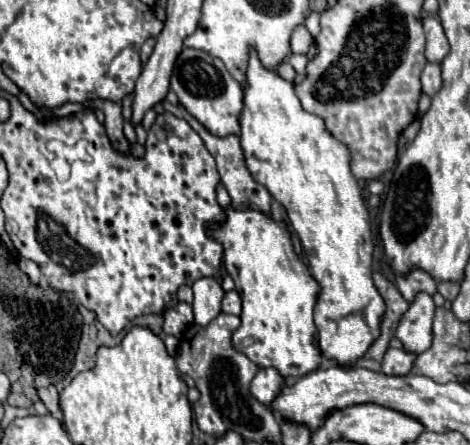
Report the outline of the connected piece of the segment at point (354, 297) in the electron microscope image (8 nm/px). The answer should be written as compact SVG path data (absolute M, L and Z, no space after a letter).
M250 53L250 63L248 63L248 71L246 71L246 87L244 87L244 109L240 113L240 139L242 139L242 151L244 151L244 157L246 157L246 165L248 169L252 171L252 177L264 185L270 195L280 203L284 205L286 209L286 215L288 215L288 221L292 225L292 229L298 233L300 237L300 243L304 247L304 253L308 257L308 265L310 265L310 273L312 277L318 281L320 285L320 297L318 297L318 303L316 303L316 309L314 309L314 323L316 323L316 331L318 331L318 345L320 345L320 351L326 359L334 359L340 367L352 367L360 357L364 357L364 353L370 349L370 345L378 339L380 335L380 321L382 321L382 315L386 311L384 307L384 301L378 293L378 289L374 287L372 283L372 233L370 233L370 223L368 223L368 211L366 211L366 205L362 201L362 195L360 195L360 187L356 183L356 179L352 177L350 173L350 153L346 149L346 145L342 145L340 141L336 141L326 129L324 129L324 121L320 121L320 117L312 115L312 113L306 113L294 93L294 85L286 79L282 79L276 71L268 71L260 65L256 53Z

